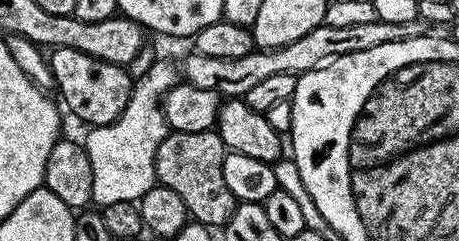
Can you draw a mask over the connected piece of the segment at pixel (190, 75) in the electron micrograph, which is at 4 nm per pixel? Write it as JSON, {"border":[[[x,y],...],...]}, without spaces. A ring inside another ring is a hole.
{"border":[[[419,20],[408,24],[388,24],[387,22],[369,22],[368,24],[351,24],[344,28],[332,28],[325,24],[312,28],[300,40],[281,46],[275,50],[254,49],[248,56],[239,56],[236,60],[220,60],[213,56],[200,56],[193,52],[180,62],[180,74],[196,88],[208,88],[227,99],[244,96],[248,88],[260,84],[267,76],[281,74],[307,74],[323,64],[352,52],[364,52],[364,48],[376,48],[376,44],[399,42],[409,38],[421,38],[427,33],[427,23]]]}

